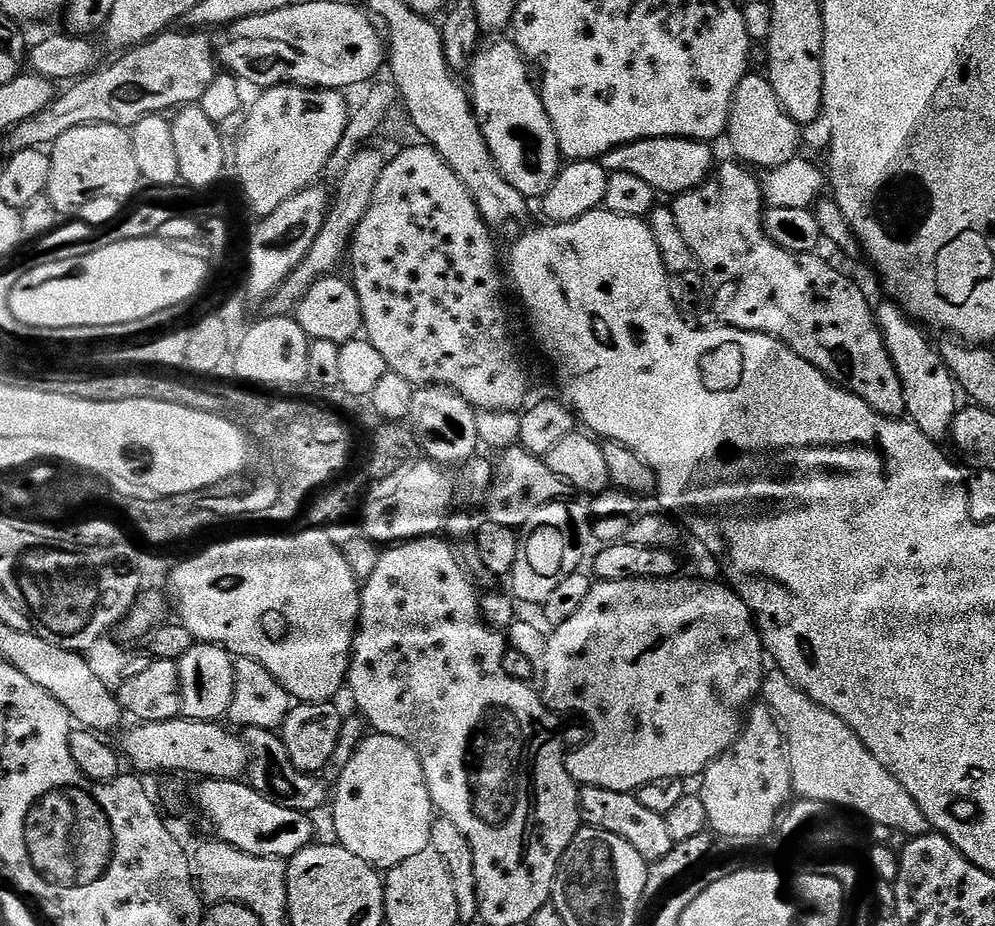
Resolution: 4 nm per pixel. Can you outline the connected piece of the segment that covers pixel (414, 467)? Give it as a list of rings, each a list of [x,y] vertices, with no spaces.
[[[421,458],[412,463],[401,463],[388,476],[377,479],[368,497],[362,500],[363,531],[367,539],[375,540],[380,546],[391,546],[397,542],[443,533],[448,517],[453,515],[452,499],[456,496],[456,484],[448,472],[451,471],[447,467]]]

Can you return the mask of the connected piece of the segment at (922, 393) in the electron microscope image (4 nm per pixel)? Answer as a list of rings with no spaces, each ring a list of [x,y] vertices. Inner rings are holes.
[[[887,303],[875,309],[876,325],[880,327],[880,333],[886,342],[886,350],[894,362],[894,370],[898,370],[902,394],[906,394],[907,419],[916,424],[918,430],[922,430],[922,434],[926,434],[931,440],[943,441],[943,436],[945,439],[951,433],[952,423],[958,411],[956,379],[948,369],[941,349],[935,348],[924,337],[925,329],[919,323],[913,322],[899,303]]]

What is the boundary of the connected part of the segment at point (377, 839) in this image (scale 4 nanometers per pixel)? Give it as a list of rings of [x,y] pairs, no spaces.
[[[365,735],[356,747],[354,758],[350,758],[346,770],[342,770],[342,778],[334,786],[331,804],[332,824],[336,827],[335,839],[343,848],[350,850],[350,854],[358,854],[362,862],[374,869],[396,868],[406,862],[406,858],[422,854],[422,850],[429,848],[432,843],[434,805],[426,786],[422,762],[415,750],[405,740],[399,740],[396,736]]]

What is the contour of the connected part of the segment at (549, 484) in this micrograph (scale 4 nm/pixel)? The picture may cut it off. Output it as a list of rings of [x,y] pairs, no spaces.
[[[519,446],[503,449],[499,456],[500,461],[497,459],[494,464],[490,489],[491,523],[519,530],[524,527],[530,514],[534,514],[534,510],[546,506],[552,500],[559,500],[569,495],[568,483],[550,470],[547,459],[538,457]]]

